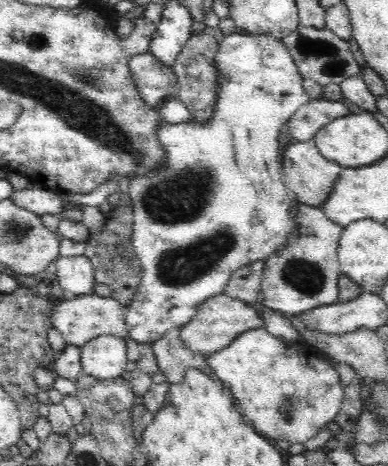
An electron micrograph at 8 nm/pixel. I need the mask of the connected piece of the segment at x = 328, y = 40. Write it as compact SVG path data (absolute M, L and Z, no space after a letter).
M298 26L292 34L283 38L282 43L288 47L294 63L303 78L312 78L323 87L327 84L339 84L350 76L361 74L361 65L354 59L348 41L340 38L330 30L318 30L310 26Z

